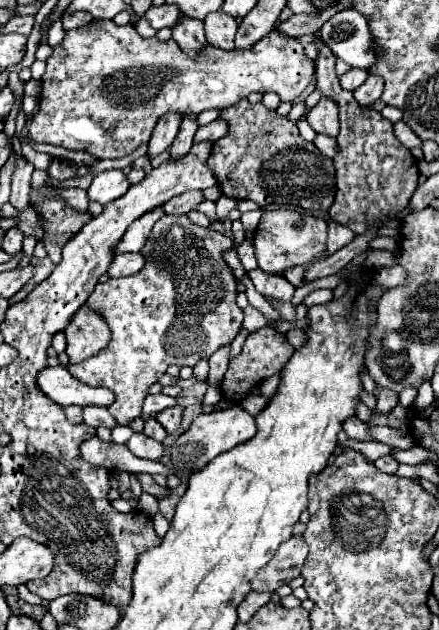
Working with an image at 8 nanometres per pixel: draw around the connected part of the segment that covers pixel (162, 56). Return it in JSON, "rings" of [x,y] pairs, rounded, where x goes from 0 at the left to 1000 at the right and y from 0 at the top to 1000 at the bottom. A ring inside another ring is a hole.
{"rings":[[[212,30],[203,40],[189,40],[189,43],[175,43],[175,46],[157,46],[148,49],[148,59],[134,71],[121,75],[121,84],[112,87],[107,94],[107,110],[93,122],[93,154],[89,154],[89,179],[80,183],[75,195],[71,195],[71,221],[89,224],[89,227],[116,227],[116,230],[144,230],[148,237],[185,237],[185,240],[198,240],[207,246],[216,246],[221,252],[271,252],[271,249],[285,249],[294,246],[298,240],[308,240],[317,233],[317,227],[335,227],[344,211],[349,211],[349,202],[358,198],[358,189],[371,186],[385,173],[390,176],[403,176],[403,179],[458,179],[467,173],[513,173],[513,170],[526,170],[531,163],[558,157],[567,148],[585,144],[585,148],[631,148],[640,160],[654,160],[654,163],[667,163],[695,141],[699,135],[708,132],[713,125],[713,113],[718,113],[718,97],[704,94],[695,87],[695,78],[690,71],[681,68],[681,62],[672,59],[658,59],[658,56],[645,56],[636,52],[631,46],[622,46],[613,56],[604,56],[590,68],[581,68],[572,78],[558,78],[558,81],[508,81],[508,78],[490,78],[476,71],[472,81],[458,81],[458,87],[449,94],[435,94],[426,90],[408,75],[403,68],[390,62],[380,68],[367,68],[358,59],[344,59],[344,62],[326,62],[308,43],[298,37],[289,40],[262,40],[253,30]]]}

